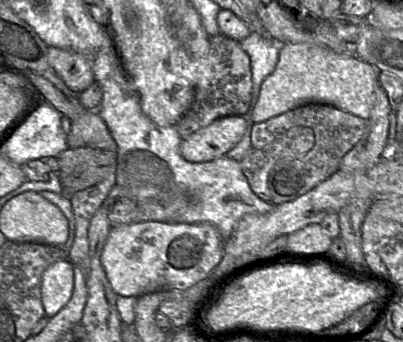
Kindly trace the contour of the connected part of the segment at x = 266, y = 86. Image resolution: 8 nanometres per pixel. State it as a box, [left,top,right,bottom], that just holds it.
[250,43,379,123]

